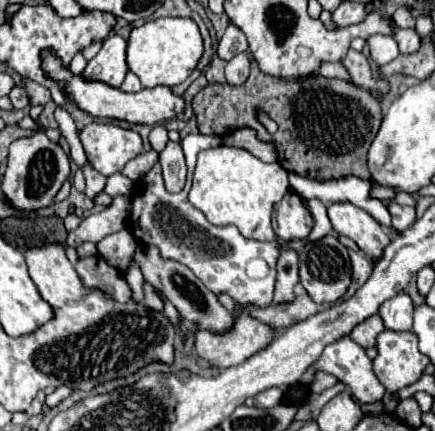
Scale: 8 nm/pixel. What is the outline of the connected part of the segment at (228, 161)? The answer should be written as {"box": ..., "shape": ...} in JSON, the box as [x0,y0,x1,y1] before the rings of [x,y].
{"box":[189,146,289,240],"shape":[[[219,146],[203,150],[197,158],[189,202],[205,214],[215,226],[237,226],[245,238],[277,240],[271,228],[271,214],[275,202],[289,192],[287,172],[277,162],[263,162],[251,152],[233,146]]]}

